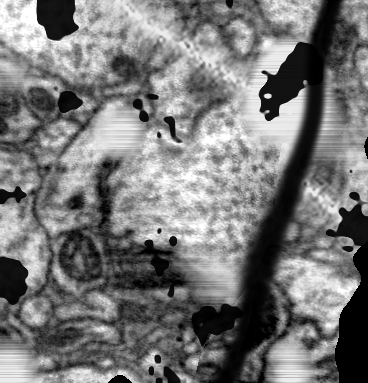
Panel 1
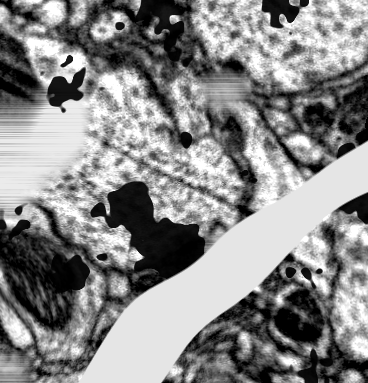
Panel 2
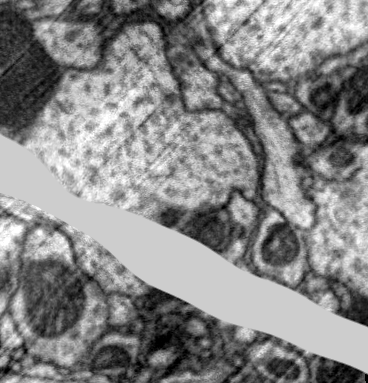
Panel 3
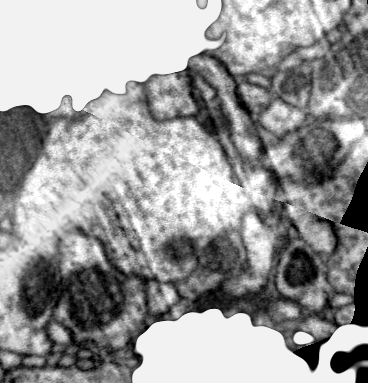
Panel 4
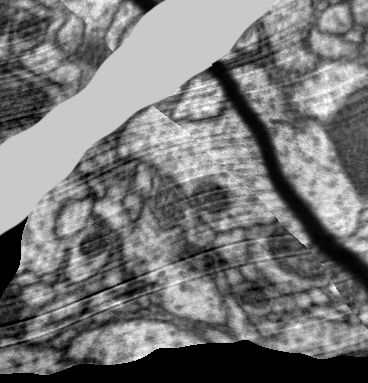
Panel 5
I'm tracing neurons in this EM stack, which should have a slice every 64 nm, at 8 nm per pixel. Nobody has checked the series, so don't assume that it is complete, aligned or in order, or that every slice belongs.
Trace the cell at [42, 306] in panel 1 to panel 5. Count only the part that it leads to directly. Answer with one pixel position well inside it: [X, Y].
[38, 295]

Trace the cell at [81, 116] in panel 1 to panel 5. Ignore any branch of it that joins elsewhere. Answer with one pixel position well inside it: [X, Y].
[70, 34]

